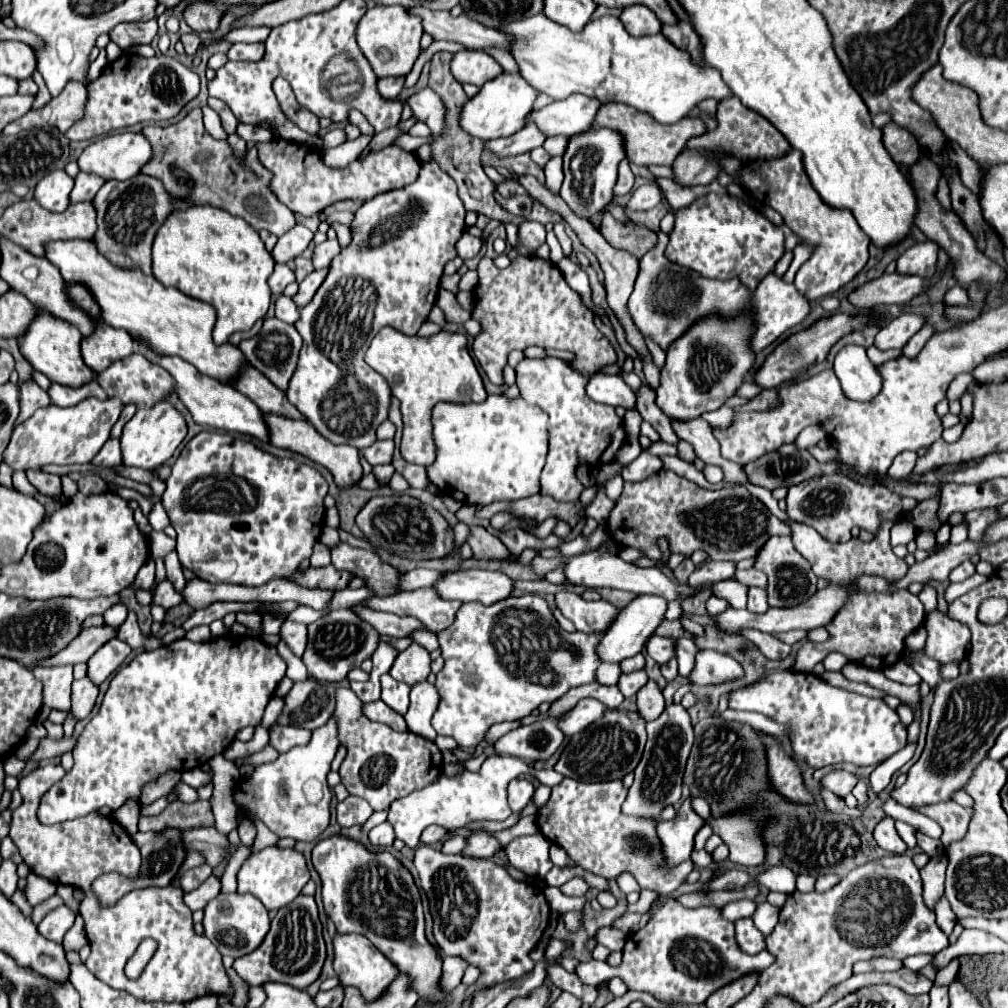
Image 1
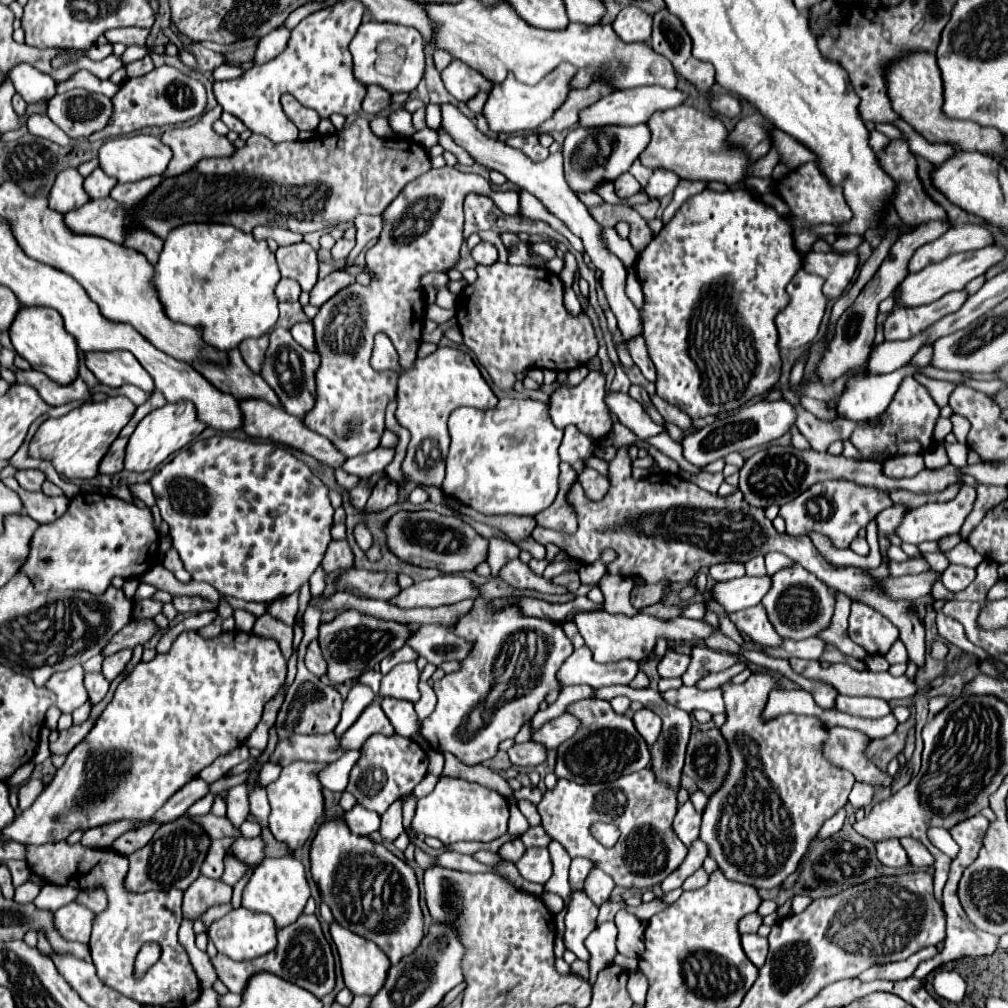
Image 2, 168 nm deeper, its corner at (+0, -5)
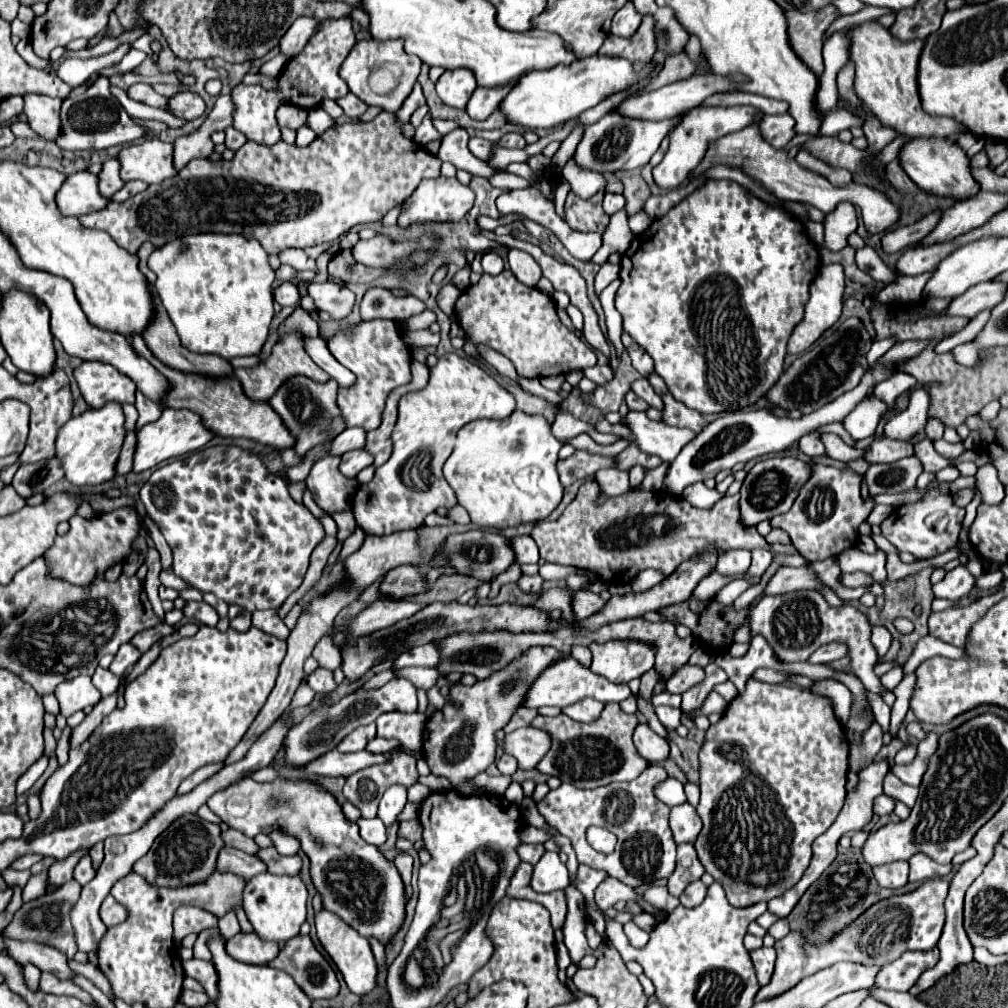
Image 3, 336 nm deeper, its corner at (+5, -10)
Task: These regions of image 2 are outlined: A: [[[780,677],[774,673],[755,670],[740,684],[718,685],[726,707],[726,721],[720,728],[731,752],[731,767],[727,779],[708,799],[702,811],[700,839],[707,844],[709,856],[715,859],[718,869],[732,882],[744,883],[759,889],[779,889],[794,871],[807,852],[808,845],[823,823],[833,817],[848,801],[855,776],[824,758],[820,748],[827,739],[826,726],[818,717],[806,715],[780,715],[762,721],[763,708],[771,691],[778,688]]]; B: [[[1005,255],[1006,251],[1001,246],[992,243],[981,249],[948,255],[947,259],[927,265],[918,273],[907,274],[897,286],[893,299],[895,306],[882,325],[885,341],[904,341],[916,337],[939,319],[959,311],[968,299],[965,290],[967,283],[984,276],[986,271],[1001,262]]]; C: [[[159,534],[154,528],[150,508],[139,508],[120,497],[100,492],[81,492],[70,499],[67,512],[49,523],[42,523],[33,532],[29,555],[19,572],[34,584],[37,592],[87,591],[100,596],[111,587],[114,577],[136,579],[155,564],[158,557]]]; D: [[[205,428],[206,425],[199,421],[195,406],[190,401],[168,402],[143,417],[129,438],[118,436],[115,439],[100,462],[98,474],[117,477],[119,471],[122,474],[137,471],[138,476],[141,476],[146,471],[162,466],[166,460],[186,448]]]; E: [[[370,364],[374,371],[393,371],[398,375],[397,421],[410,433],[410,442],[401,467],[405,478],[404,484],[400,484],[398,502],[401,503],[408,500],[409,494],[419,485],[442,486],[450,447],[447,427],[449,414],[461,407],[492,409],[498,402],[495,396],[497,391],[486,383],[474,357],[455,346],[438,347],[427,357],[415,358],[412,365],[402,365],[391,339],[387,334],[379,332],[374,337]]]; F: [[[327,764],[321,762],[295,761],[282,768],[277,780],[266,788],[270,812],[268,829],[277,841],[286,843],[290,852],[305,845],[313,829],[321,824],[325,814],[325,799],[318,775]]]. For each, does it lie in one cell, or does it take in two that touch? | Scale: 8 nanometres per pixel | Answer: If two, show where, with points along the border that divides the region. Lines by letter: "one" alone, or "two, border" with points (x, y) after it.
A: one
B: two, border (964, 289), (950, 291), (933, 302), (914, 307), (903, 306), (898, 303), (895, 305)
C: one
D: two, border (128, 438), (123, 457), (123, 469), (125, 472)
E: one
F: one

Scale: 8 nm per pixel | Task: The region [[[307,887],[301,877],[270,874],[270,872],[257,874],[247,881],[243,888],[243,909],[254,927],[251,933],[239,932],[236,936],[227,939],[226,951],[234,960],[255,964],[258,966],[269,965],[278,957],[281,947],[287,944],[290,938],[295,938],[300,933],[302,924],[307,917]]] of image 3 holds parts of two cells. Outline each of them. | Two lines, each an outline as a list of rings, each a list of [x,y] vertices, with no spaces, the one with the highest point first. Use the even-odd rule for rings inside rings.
[[[270,872],[257,874],[247,881],[243,888],[243,909],[254,927],[254,931],[262,940],[287,944],[290,938],[300,933],[302,924],[307,917],[307,887],[301,877],[270,874]]]
[[[240,931],[226,943],[226,951],[234,960],[258,966],[269,965],[278,957],[280,949],[278,943],[264,941],[256,932],[245,934]]]

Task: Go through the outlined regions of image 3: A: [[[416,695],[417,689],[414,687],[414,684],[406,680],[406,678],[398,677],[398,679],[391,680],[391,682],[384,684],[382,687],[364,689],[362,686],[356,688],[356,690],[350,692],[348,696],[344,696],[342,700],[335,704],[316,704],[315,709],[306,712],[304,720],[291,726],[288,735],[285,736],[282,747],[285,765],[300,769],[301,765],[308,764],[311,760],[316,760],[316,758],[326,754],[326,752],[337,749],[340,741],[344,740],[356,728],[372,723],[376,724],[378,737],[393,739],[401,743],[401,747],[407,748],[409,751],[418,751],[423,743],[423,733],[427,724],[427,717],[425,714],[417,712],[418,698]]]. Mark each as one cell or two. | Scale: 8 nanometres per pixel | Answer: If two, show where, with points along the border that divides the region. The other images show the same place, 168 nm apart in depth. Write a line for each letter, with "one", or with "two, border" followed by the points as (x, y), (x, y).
A: two, border (416, 712), (387, 711), (375, 723)

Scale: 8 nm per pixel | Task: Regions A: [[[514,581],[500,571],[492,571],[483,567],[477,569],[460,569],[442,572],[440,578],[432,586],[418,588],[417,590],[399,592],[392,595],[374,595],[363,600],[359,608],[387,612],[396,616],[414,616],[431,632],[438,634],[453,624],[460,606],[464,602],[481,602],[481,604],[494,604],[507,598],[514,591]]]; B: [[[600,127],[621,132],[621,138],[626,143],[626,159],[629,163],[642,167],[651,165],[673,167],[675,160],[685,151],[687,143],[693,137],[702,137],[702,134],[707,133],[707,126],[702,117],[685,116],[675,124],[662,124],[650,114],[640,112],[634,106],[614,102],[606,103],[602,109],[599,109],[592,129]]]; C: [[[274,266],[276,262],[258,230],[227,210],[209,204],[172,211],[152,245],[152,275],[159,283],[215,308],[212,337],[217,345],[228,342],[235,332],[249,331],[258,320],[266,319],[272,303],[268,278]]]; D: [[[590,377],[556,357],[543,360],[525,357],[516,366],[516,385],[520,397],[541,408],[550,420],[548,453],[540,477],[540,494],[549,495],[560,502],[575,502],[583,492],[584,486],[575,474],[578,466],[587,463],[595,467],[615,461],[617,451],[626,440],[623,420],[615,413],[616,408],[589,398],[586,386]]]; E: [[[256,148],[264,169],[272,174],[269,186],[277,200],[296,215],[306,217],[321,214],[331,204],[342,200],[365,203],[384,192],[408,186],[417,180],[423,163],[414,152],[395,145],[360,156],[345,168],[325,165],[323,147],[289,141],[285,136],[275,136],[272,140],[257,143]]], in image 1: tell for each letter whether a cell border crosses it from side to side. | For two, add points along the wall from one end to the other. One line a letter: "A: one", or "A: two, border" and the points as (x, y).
A: two, border (432, 586), (435, 592), (444, 600), (458, 600), (461, 603)
B: one
C: one
D: one
E: one

